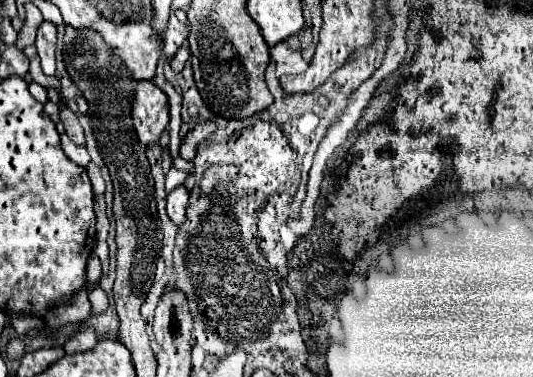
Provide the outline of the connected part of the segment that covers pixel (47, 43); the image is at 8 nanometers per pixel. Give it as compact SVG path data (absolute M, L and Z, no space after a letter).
M41 22L37 30L37 52L41 58L41 68L45 76L55 74L55 42L57 42L57 28L51 22Z

